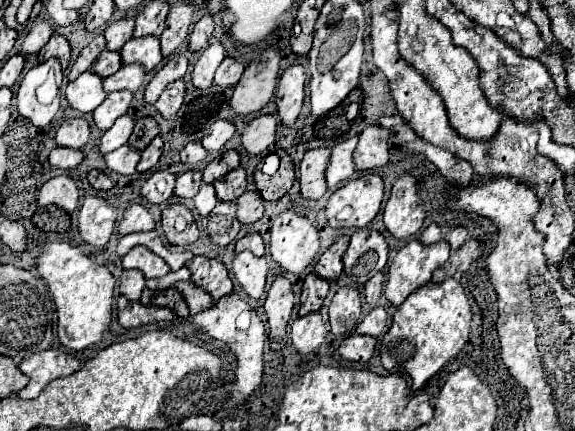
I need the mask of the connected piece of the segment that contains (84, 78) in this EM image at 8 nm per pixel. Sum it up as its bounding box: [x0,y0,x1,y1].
[65,71,105,113]

